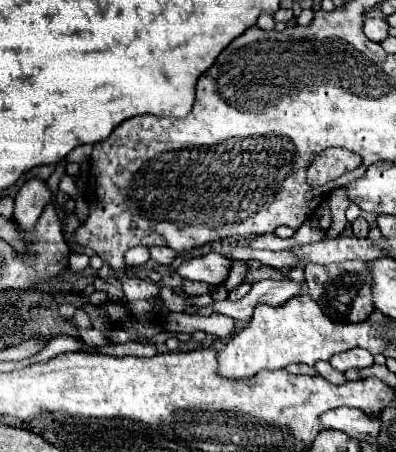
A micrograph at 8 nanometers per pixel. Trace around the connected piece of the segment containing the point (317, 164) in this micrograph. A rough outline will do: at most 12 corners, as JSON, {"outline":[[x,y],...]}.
{"outline":[[329,148],[311,162],[307,182],[321,186],[361,166],[361,156]]}

